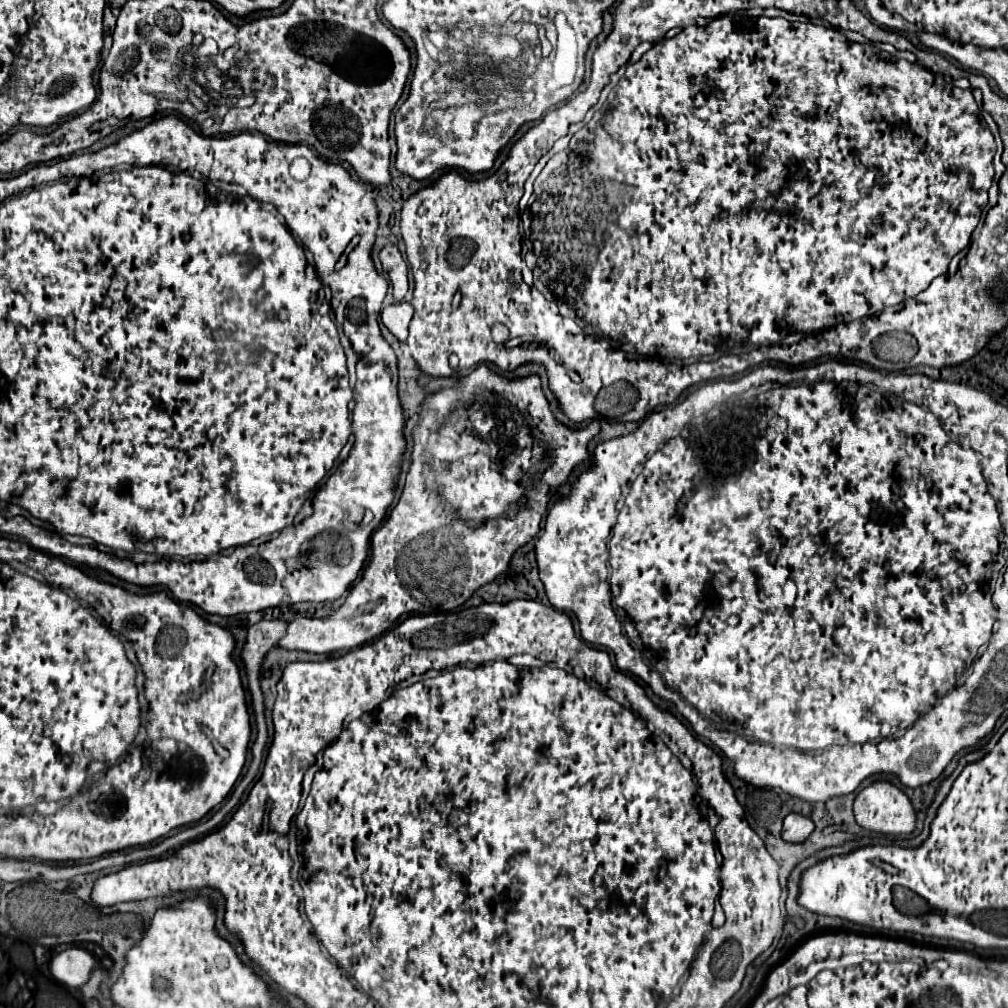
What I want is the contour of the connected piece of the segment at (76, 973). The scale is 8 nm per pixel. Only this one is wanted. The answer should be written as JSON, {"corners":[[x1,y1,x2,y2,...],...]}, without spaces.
{"corners":[[72,947,52,959,50,973,52,973,52,979,64,987,80,987,88,981,96,963,98,961,92,953]]}

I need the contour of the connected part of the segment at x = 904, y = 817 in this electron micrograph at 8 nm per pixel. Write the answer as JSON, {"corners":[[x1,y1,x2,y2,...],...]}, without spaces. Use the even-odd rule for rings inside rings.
{"corners":[[876,781,858,793,854,817,862,829,884,835,904,835,916,827,916,813,910,799,888,781]]}

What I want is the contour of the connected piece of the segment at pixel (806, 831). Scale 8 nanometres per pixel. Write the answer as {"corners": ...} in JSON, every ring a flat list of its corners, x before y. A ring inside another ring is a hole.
{"corners":[[790,813,784,819,784,827,782,827,782,839,786,843,800,843,804,839,808,839,808,835,814,831,814,823,810,817,798,815,798,813]]}

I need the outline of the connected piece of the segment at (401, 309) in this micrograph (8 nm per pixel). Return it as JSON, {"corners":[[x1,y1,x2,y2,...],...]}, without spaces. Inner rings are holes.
{"corners":[[404,301,394,303,382,311,382,323,398,341,406,341,410,319,412,319,412,305]]}

